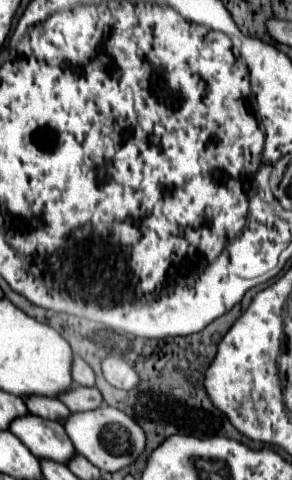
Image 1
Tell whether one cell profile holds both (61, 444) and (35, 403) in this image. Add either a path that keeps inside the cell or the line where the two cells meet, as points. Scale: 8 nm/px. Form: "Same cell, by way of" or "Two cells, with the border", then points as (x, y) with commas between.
Two cells, with the border (30, 414), (40, 416), (41, 419), (53, 420), (55, 423), (62, 423), (64, 425)

